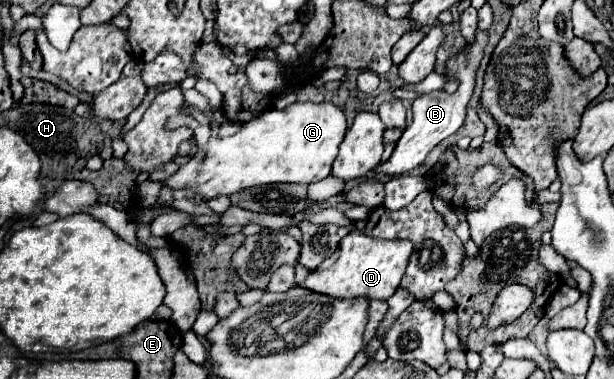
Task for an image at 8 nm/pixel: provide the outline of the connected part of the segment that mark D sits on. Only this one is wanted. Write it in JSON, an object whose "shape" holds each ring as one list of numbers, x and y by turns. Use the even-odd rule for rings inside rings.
{"shape":[[352,230,340,244,340,258,328,270,314,270,300,282,302,288,320,292,332,298,366,298,388,300,400,286,400,278,408,266,412,244,410,240,374,240]]}

